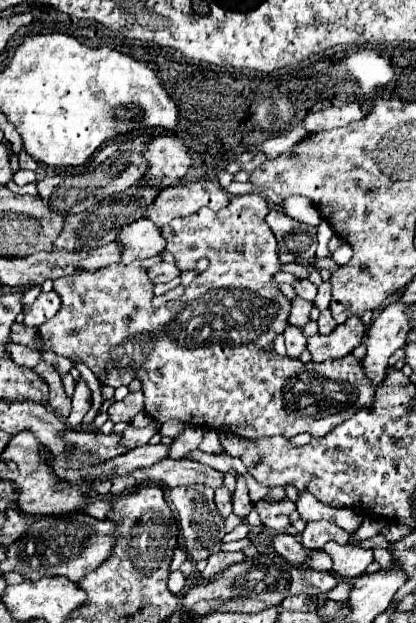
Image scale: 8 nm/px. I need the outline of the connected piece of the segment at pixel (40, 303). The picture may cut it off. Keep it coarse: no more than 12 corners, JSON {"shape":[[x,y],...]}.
{"shape":[[54,291],[40,293],[24,325],[38,327],[60,309]]}

